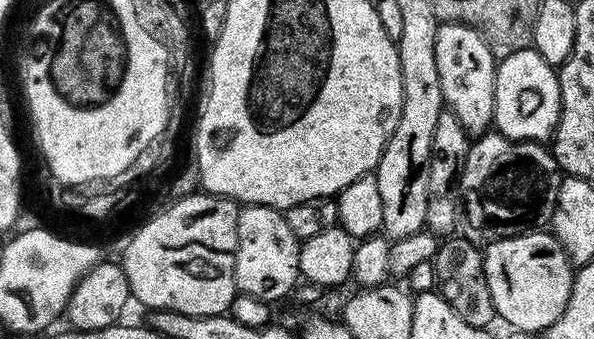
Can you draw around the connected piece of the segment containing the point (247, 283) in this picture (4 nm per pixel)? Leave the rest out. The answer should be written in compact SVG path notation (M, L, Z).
M244 205L240 207L238 217L238 245L236 246L236 290L241 296L249 295L260 303L276 303L284 299L288 294L295 292L300 279L300 266L298 265L298 253L301 240L294 237L294 232L286 221L284 211L275 207L258 207Z

